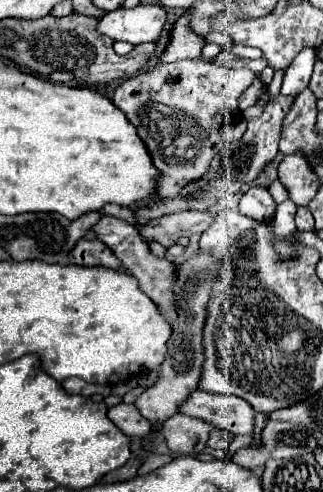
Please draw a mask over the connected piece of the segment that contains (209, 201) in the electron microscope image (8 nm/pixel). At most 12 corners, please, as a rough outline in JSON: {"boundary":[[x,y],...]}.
{"boundary":[[295,96],[255,102],[241,146],[225,146],[209,174],[173,200],[137,208],[137,224],[207,210],[239,194],[277,154]]}

